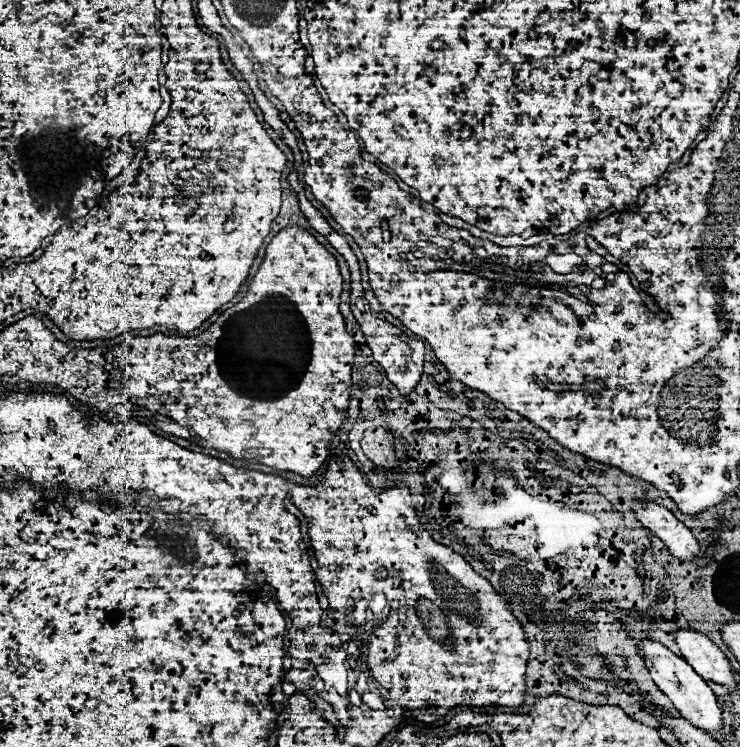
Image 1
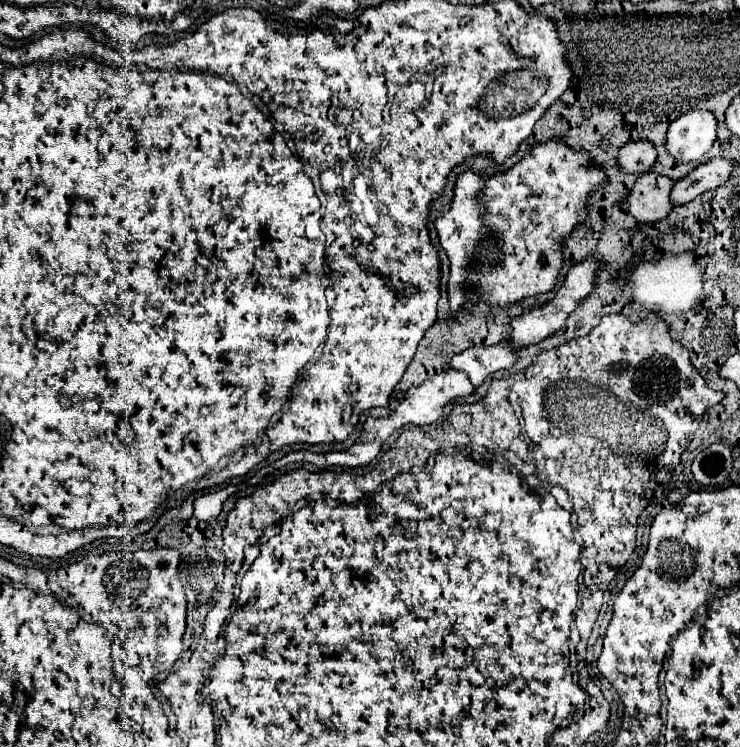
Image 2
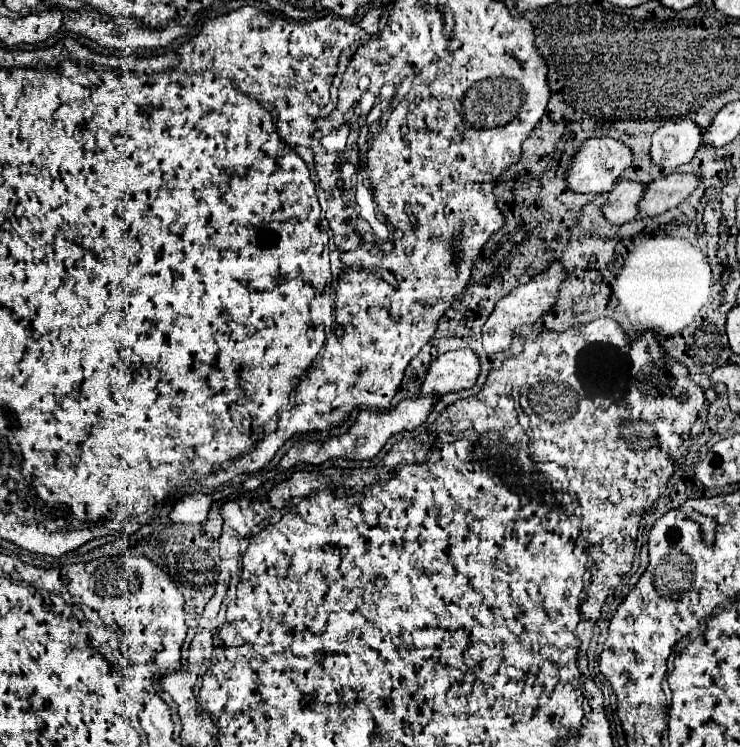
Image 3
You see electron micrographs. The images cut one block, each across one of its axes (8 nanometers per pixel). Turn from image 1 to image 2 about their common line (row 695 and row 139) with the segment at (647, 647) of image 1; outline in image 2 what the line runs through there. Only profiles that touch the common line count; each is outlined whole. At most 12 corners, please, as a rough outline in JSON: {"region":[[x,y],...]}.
{"region":[[688,112],[666,132],[666,152],[700,160],[716,140],[712,112]]}

